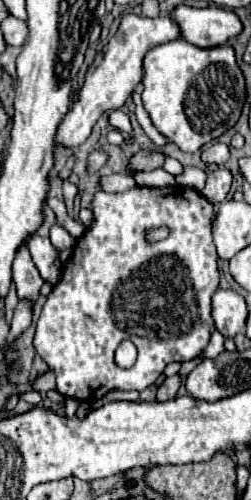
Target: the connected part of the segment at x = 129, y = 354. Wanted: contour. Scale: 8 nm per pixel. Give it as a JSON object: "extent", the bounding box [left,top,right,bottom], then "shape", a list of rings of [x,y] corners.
{"extent":[116,341,136,369],"shape":[[[122,341],[120,343],[120,347],[116,349],[116,363],[124,369],[128,369],[136,363],[136,347],[132,345],[132,341]]]}

